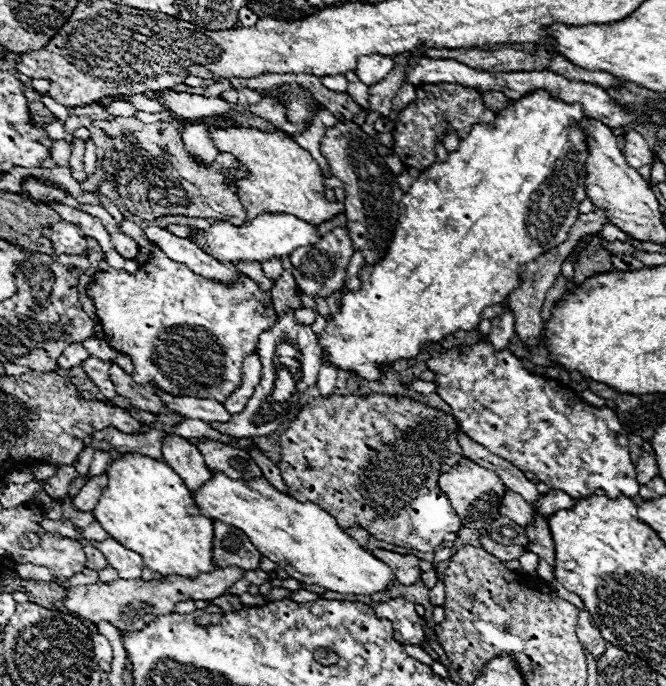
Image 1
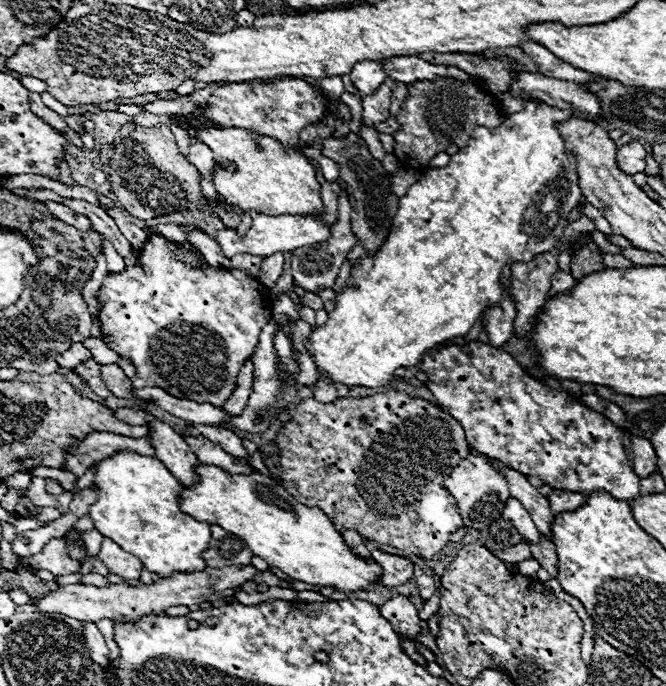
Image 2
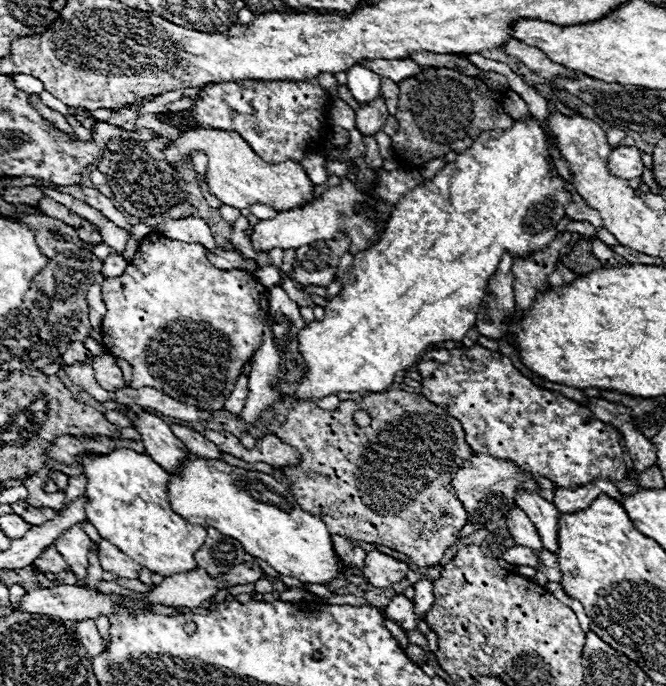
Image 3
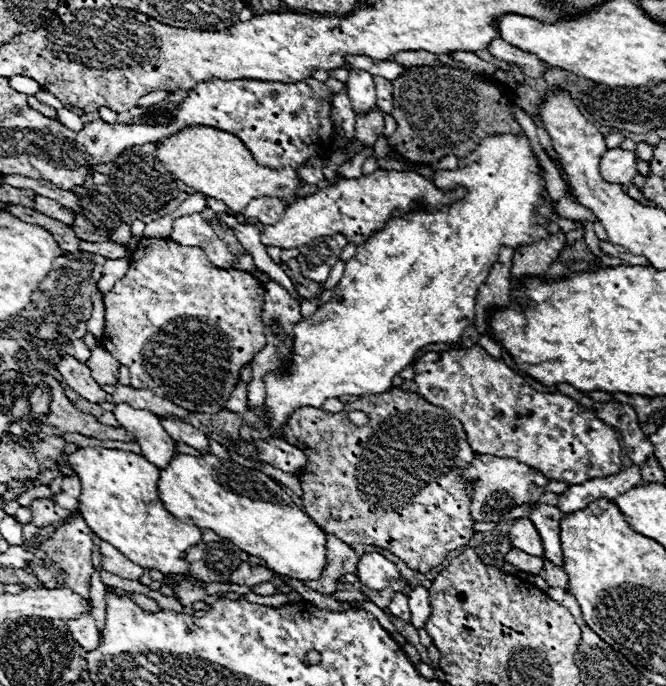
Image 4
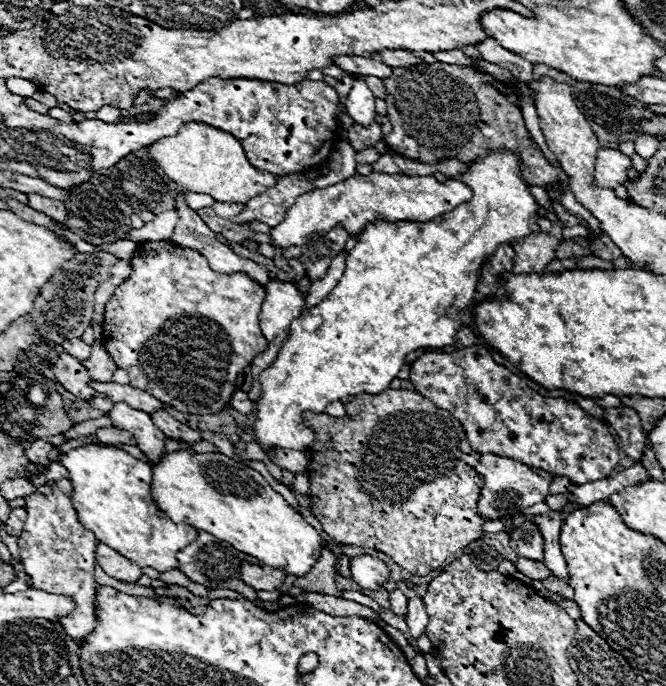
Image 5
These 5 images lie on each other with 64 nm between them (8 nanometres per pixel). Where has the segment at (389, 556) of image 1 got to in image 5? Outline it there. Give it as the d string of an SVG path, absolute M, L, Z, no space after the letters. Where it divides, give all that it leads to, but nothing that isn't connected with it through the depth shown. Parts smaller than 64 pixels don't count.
M372 556L350 558L350 574L352 580L366 590L378 590L384 582L388 582L386 564Z

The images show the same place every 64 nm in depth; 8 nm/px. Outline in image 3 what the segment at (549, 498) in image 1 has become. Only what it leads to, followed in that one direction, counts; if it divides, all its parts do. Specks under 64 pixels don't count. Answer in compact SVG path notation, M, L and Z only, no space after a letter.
M596 480L590 482L588 486L578 486L578 488L558 488L554 494L556 494L554 504L562 514L588 508L594 502L594 498L598 498L600 494L608 494L614 500L620 498L618 486L610 480Z

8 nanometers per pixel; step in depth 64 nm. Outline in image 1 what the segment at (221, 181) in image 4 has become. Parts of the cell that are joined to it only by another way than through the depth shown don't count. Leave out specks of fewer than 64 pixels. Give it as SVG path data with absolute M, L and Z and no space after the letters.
M218 128L212 130L210 140L218 148L218 152L230 152L238 162L242 162L248 170L248 178L226 180L226 184L238 194L240 202L248 210L248 218L258 214L292 214L306 222L324 222L334 214L342 214L344 206L340 202L332 204L324 196L324 176L316 160L300 148L292 138L280 134L266 134L256 128Z

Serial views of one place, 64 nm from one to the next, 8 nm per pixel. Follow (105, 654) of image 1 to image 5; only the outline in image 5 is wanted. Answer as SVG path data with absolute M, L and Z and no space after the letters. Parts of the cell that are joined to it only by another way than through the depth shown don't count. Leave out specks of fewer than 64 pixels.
M62 478L56 482L54 492L42 494L32 492L24 496L26 500L26 522L18 538L18 560L24 566L24 572L30 576L30 588L44 590L52 594L70 596L76 604L72 614L58 618L56 622L64 632L74 640L84 640L94 630L94 550L96 538L92 532L84 530L78 522L76 510L70 504L70 480Z

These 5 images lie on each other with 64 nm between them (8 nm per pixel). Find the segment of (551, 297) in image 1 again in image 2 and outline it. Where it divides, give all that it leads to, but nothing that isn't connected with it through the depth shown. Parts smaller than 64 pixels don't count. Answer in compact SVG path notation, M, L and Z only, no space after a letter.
M558 270L558 272L552 276L552 290L550 290L550 296L558 294L558 292L564 292L564 290L570 290L574 284L576 284L576 280L572 278L570 272Z

